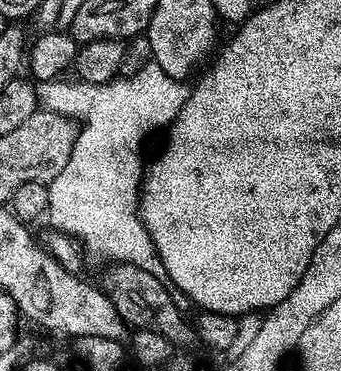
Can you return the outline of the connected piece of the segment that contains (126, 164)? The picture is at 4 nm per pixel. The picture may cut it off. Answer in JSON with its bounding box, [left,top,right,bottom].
[38,63,191,281]

